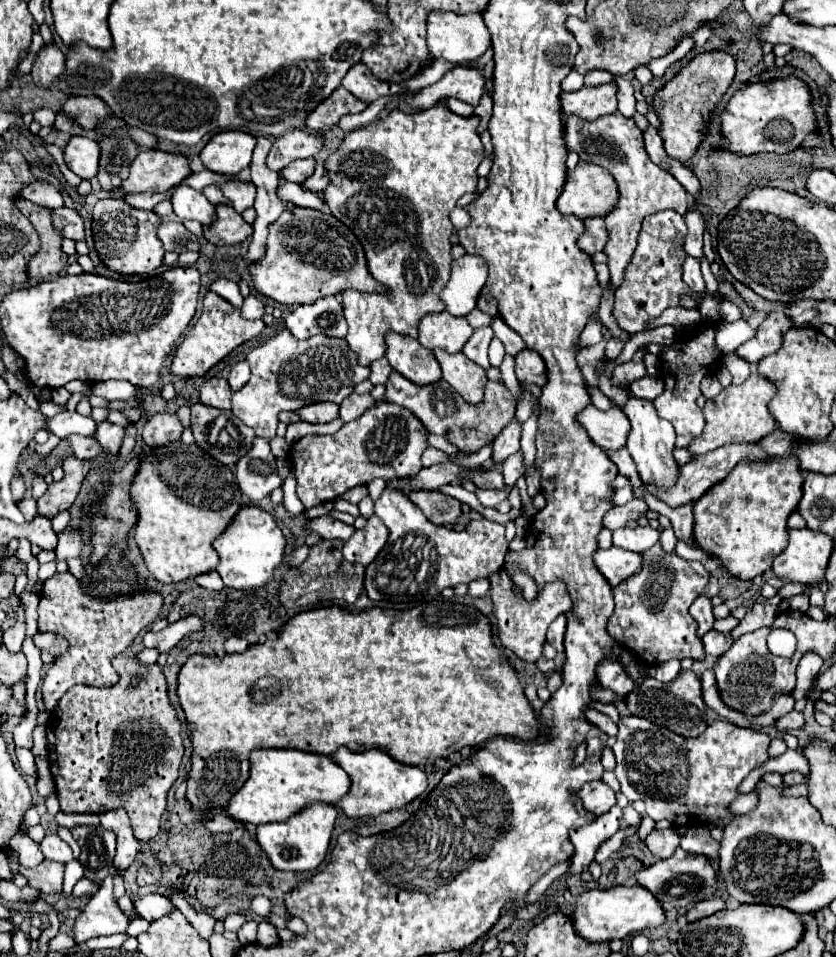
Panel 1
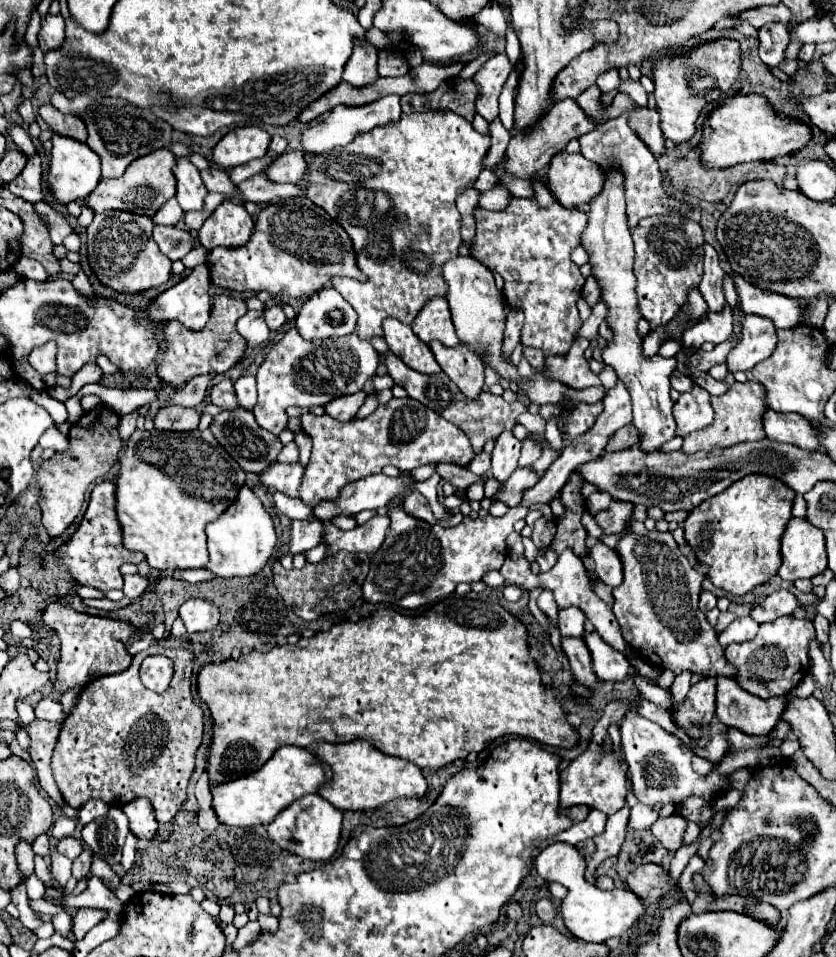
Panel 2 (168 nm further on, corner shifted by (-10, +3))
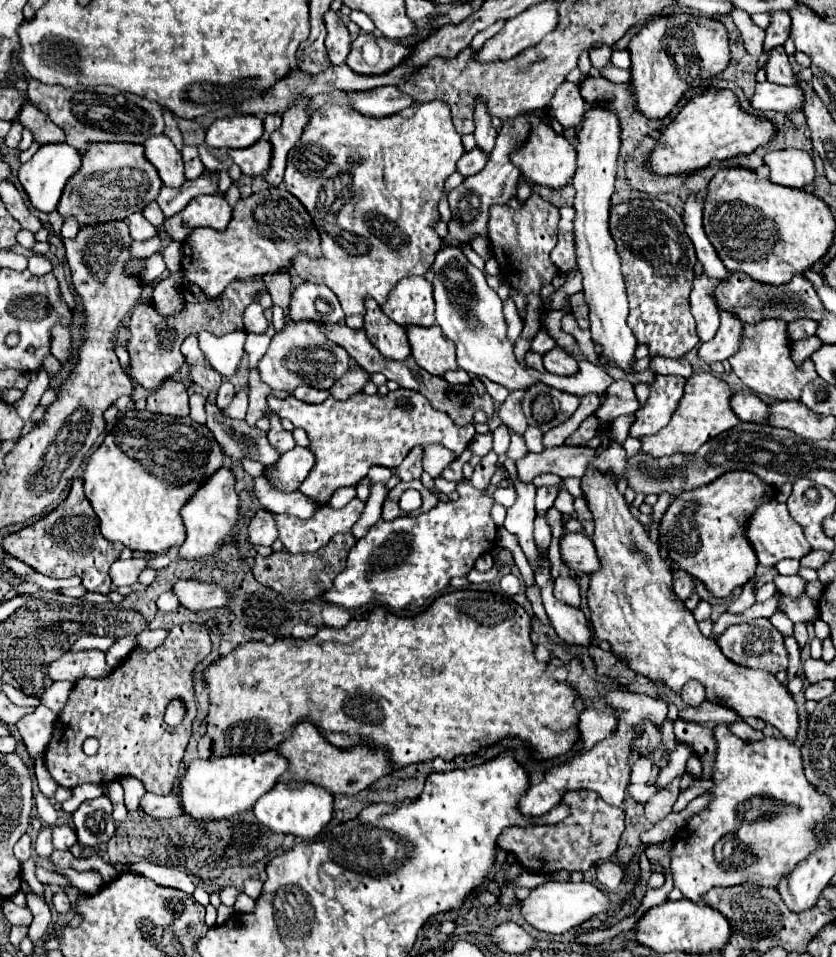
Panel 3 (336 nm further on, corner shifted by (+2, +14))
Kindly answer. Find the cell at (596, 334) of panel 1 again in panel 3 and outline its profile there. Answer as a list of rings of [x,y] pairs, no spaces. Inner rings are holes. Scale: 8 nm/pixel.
[[[552,348],[548,354],[544,354],[544,368],[558,376],[572,376],[578,372],[578,362],[562,348]]]

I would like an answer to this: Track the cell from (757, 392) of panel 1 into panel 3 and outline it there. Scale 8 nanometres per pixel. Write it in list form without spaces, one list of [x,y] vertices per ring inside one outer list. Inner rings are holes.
[[[710,372],[692,374],[686,382],[684,400],[680,400],[680,408],[676,410],[676,416],[672,416],[670,424],[662,428],[658,434],[642,436],[640,438],[642,450],[652,452],[652,456],[666,456],[666,454],[676,454],[676,452],[692,454],[710,438],[722,434],[724,430],[736,428],[740,424],[740,418],[736,418],[736,414],[732,412],[732,406],[730,406],[732,394],[734,394],[732,388],[722,378]]]

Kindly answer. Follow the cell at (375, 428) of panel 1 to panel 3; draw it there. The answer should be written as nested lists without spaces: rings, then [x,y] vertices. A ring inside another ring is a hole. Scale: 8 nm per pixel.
[[[396,390],[386,396],[368,396],[358,392],[344,402],[326,398],[322,404],[304,404],[294,396],[278,398],[268,396],[268,406],[280,416],[288,418],[296,428],[306,430],[310,440],[310,452],[316,456],[316,464],[300,486],[300,492],[326,504],[332,492],[340,486],[356,486],[374,464],[398,468],[414,446],[442,444],[454,454],[462,454],[472,436],[474,426],[456,426],[448,414],[432,408],[432,404],[414,390]]]

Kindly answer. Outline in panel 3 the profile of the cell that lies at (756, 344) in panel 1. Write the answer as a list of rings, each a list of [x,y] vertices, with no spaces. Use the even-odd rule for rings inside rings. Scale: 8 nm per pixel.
[[[722,310],[720,316],[722,316],[722,322],[716,336],[708,342],[702,342],[698,350],[698,356],[704,364],[722,362],[740,350],[744,322],[734,312],[728,312],[728,310]]]

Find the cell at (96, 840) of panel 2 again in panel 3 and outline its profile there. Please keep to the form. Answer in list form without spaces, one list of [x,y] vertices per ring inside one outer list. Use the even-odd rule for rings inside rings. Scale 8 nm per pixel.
[[[106,796],[82,802],[72,818],[78,842],[84,846],[102,846],[116,832],[116,824],[112,820],[112,802]]]

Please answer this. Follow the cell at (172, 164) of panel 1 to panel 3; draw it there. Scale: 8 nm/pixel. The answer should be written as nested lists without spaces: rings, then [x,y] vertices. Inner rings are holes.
[[[128,142],[90,144],[88,152],[82,154],[80,172],[76,172],[76,176],[72,176],[72,180],[68,180],[68,184],[62,192],[58,212],[62,214],[62,218],[76,216],[78,224],[96,224],[96,222],[104,222],[104,220],[122,220],[122,218],[128,218],[134,212],[142,212],[144,206],[148,206],[152,200],[156,200],[160,188],[162,188],[162,180],[160,180],[156,168],[146,160],[144,148],[140,144],[128,144]]]

